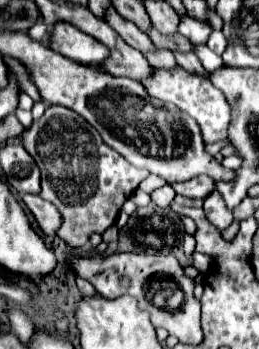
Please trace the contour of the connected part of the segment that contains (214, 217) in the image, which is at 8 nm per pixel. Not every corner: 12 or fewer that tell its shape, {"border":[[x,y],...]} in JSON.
{"border":[[216,188],[204,198],[204,212],[222,230],[234,220]]}

